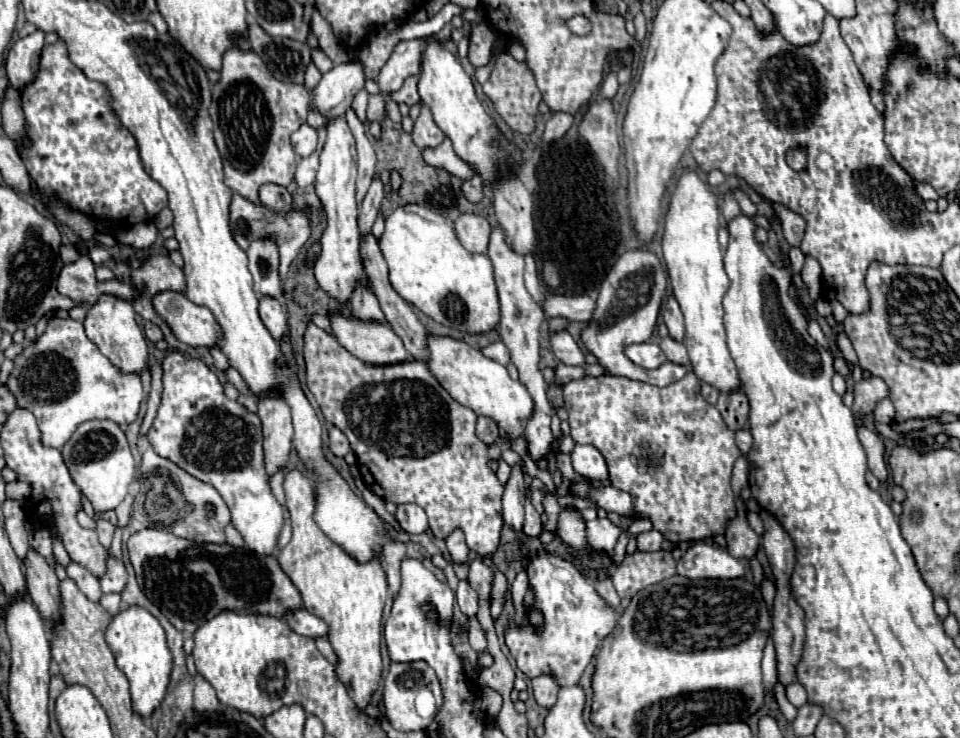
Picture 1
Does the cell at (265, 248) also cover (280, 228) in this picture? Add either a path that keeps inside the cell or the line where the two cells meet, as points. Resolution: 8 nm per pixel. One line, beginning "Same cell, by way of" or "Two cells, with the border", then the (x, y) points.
Two cells, with the border (246, 251), (251, 242), (261, 238), (274, 237), (280, 254), (278, 273), (280, 281), (284, 285)

